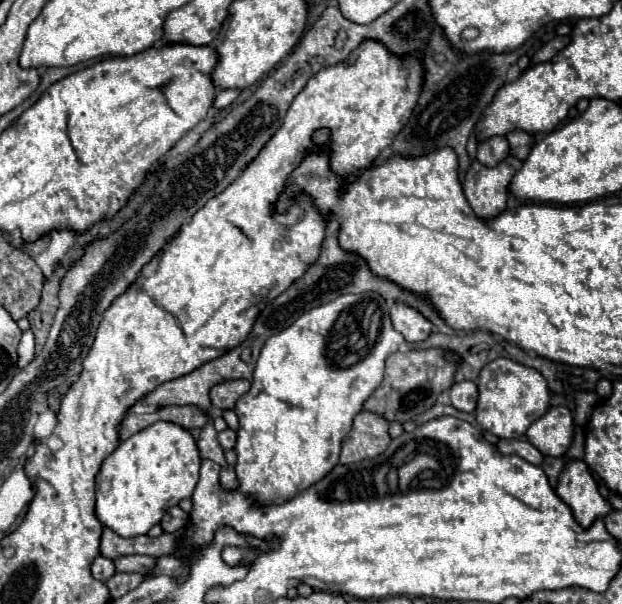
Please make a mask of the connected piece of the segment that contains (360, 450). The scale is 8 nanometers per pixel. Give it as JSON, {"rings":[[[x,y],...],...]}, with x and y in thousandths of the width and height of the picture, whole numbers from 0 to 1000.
{"rings":[[[580,679],[571,695],[568,709],[548,735],[548,768],[564,768],[577,762],[593,762],[622,745],[625,725],[625,699],[600,682]]]}

